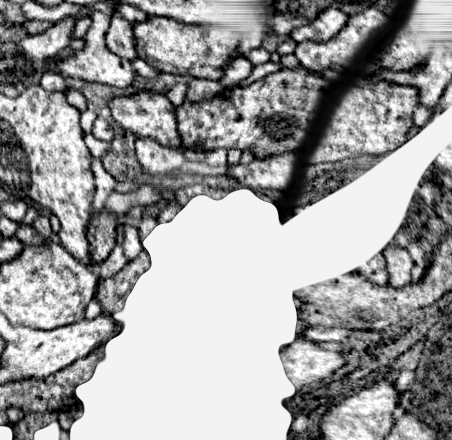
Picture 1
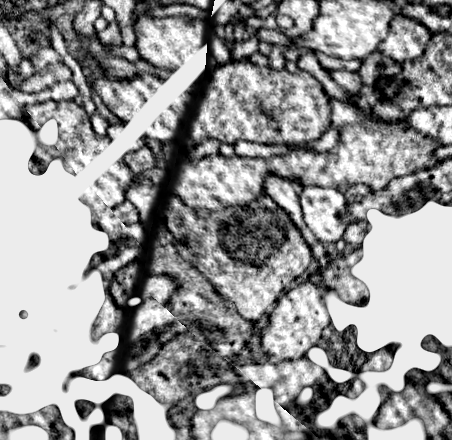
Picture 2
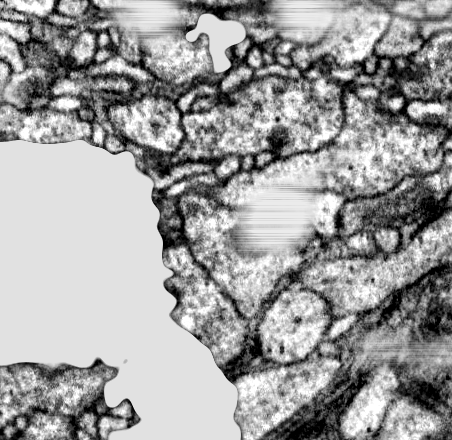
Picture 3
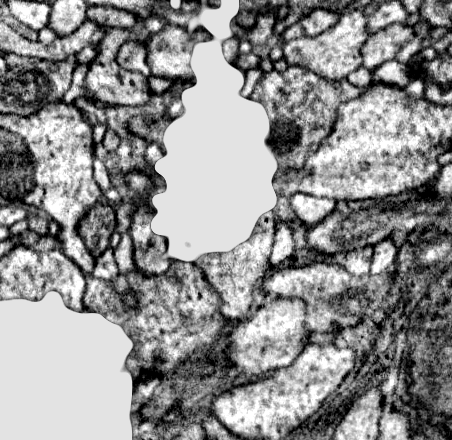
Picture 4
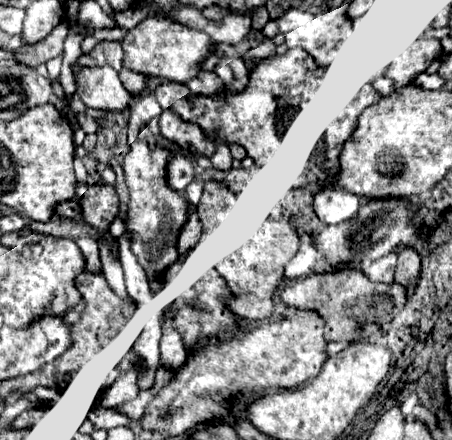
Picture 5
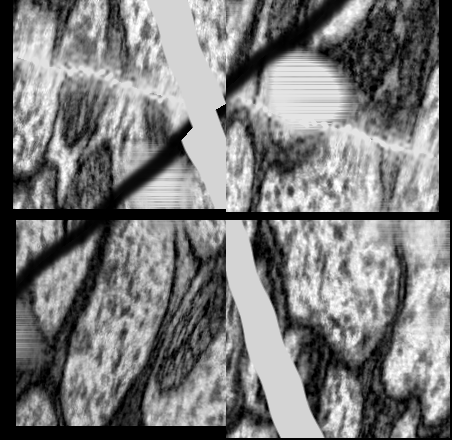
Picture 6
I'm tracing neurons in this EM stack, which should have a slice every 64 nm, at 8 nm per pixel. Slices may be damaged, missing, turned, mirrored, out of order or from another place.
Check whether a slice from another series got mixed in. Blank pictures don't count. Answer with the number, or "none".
6

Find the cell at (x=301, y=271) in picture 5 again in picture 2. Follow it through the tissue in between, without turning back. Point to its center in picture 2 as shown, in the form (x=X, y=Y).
(x=282, y=192)

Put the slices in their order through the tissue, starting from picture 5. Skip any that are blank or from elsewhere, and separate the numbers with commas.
5, 4, 1, 3, 2

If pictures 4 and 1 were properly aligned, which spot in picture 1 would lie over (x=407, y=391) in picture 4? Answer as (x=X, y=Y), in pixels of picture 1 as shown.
(x=417, y=403)

